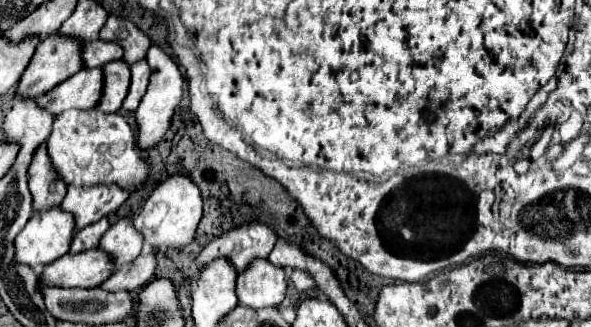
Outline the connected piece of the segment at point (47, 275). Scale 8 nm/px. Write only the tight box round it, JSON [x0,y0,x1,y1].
[38,249,112,293]

